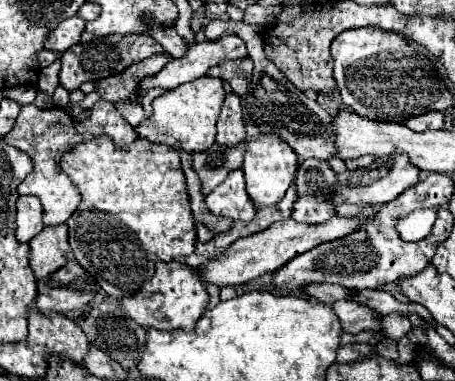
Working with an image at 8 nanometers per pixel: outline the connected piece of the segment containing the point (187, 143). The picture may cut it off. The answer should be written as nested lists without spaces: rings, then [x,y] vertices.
[[[200,77],[190,83],[184,83],[182,87],[176,87],[164,95],[160,95],[158,99],[154,99],[152,119],[142,121],[136,127],[136,133],[138,133],[138,137],[144,137],[152,143],[180,145],[186,153],[206,151],[214,145],[216,119],[220,115],[220,107],[224,103],[224,97],[226,97],[226,91],[224,91],[222,79]]]

